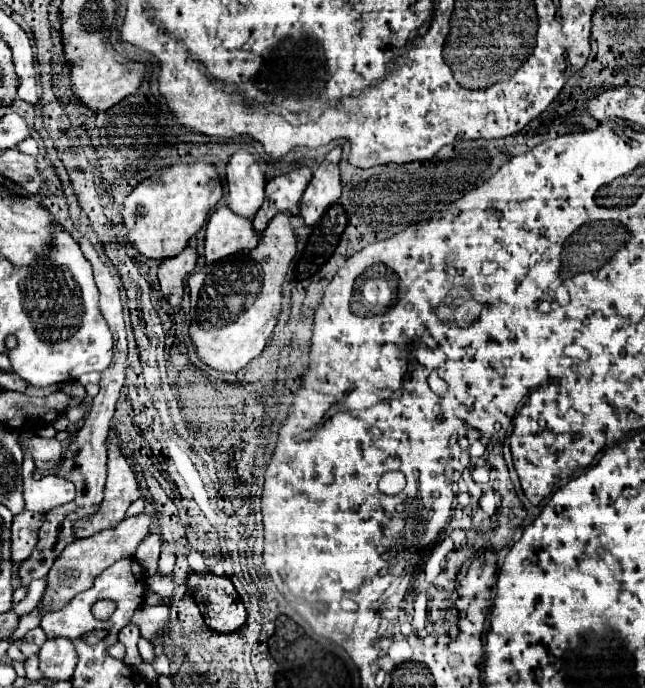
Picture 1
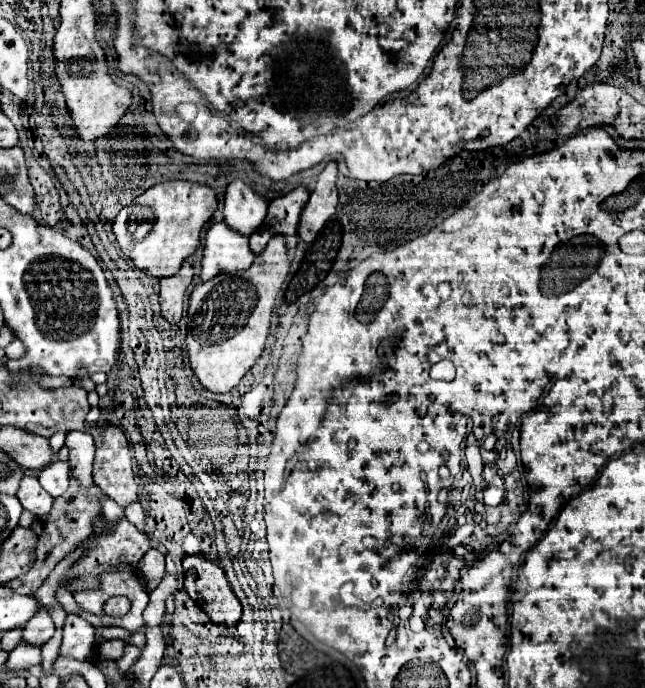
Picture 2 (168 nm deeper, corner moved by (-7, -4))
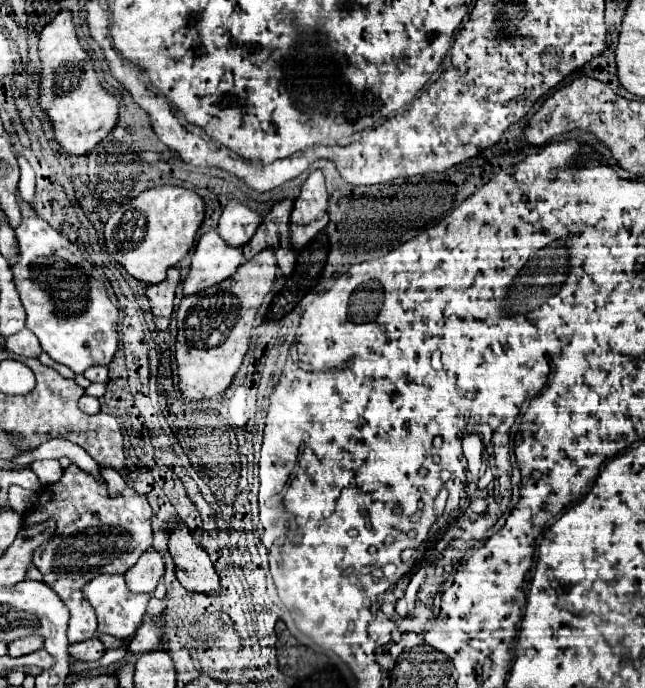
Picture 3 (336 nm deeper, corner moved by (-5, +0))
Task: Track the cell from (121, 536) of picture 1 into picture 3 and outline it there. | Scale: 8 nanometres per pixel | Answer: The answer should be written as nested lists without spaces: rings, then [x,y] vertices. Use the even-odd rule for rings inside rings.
[[[40,635],[22,637],[22,639],[16,639],[8,645],[8,655],[12,655],[12,657],[28,655],[28,653],[34,653],[34,651],[42,649],[42,645],[44,645],[44,637],[40,637]]]

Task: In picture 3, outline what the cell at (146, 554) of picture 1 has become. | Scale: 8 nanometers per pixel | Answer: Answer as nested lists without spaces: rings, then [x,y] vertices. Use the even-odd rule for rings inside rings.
[[[156,549],[142,553],[142,561],[130,567],[126,577],[128,589],[134,593],[154,593],[160,577],[164,575],[164,557]]]

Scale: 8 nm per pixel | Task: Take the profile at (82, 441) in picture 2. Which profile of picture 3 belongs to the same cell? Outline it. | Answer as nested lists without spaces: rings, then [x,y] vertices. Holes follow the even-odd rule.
[[[78,465],[64,469],[58,483],[42,487],[42,499],[38,497],[38,509],[26,513],[24,525],[34,525],[44,517],[56,517],[58,527],[54,537],[34,551],[34,565],[70,611],[68,641],[78,643],[96,637],[96,615],[90,603],[82,597],[82,585],[94,579],[98,573],[126,573],[148,547],[152,547],[150,517],[152,509],[146,497],[136,495],[128,487],[120,497],[112,499],[106,485],[94,481]]]

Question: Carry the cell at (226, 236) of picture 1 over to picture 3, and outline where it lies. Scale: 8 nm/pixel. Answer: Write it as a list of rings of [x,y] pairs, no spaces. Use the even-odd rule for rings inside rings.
[[[216,229],[204,233],[190,263],[190,273],[182,285],[184,295],[194,295],[210,285],[216,285],[230,277],[244,263],[242,247],[228,245]]]

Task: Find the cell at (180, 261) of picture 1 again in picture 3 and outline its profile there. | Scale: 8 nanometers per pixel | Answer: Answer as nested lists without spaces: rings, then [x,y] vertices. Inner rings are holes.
[[[170,267],[168,277],[162,283],[148,285],[148,289],[146,289],[150,307],[154,313],[154,323],[158,329],[168,329],[168,325],[170,325],[170,317],[174,311],[174,293],[176,293],[178,283],[180,283],[180,269]]]

